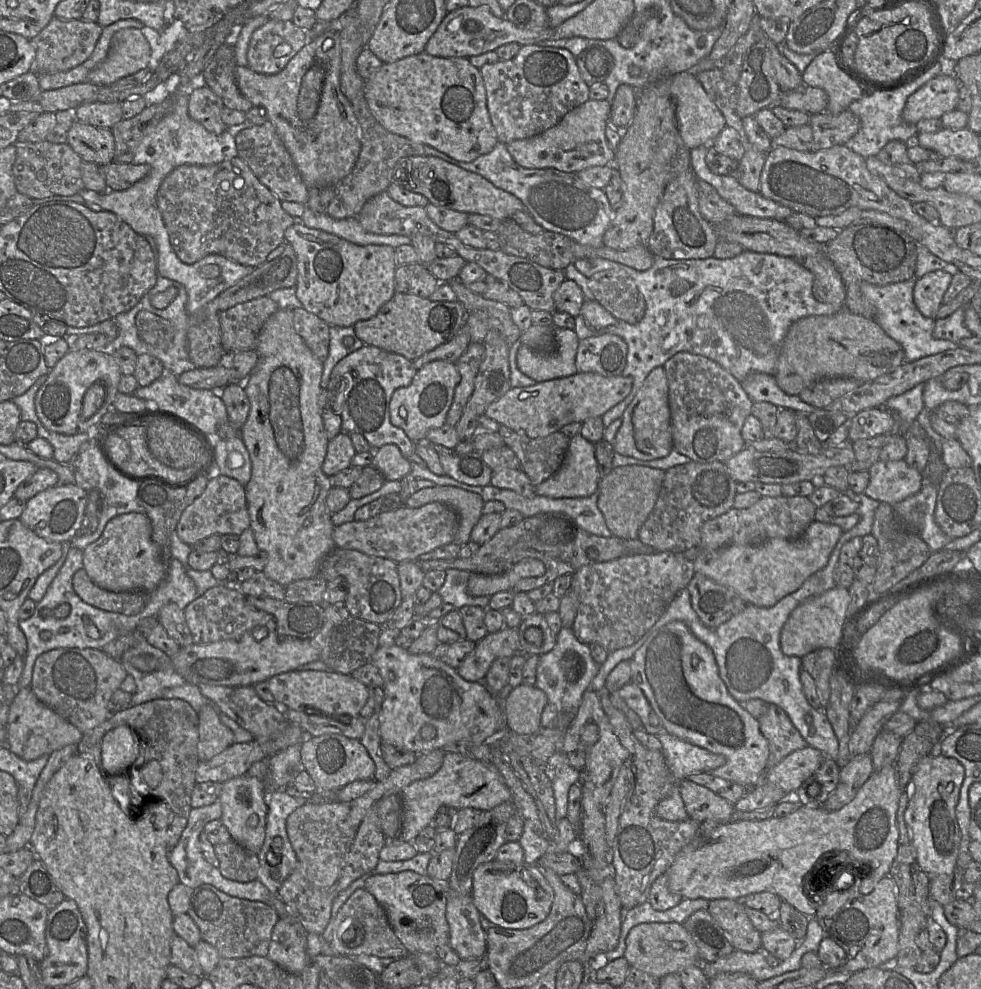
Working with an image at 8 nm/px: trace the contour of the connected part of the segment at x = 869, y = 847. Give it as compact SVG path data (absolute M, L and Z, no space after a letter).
M895 765L875 771L859 789L854 799L837 811L828 811L823 806L800 807L786 817L772 817L758 821L727 822L716 827L707 836L697 837L675 858L666 871L668 889L684 899L730 899L742 901L746 896L760 892L771 892L807 917L814 917L816 904L805 893L805 880L817 861L826 853L842 851L853 860L866 866L860 887L862 895L869 894L886 875L897 855L899 830L897 811L900 789Z

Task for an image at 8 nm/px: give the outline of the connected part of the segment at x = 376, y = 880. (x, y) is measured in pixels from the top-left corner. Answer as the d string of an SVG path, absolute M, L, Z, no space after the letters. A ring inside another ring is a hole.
M413 871L372 875L364 889L371 893L386 911L389 923L409 953L430 953L439 957L443 965L456 965L460 957L450 947L450 929L446 919L447 882L431 879Z

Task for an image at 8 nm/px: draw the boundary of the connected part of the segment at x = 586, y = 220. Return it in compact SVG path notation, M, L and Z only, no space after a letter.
M500 142L491 152L479 156L472 162L455 160L428 145L424 145L424 151L426 155L477 173L496 187L513 194L544 230L563 234L581 245L604 246L603 237L611 224L615 209L610 205L603 189L584 183L576 173L566 173L555 168L522 167L510 155L506 144Z

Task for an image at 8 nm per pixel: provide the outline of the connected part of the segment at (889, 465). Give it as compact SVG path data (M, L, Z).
M880 459L869 468L868 473L870 477L869 484L865 489L864 495L890 505L898 504L917 494L924 482L923 475L908 466L905 460L884 461Z

